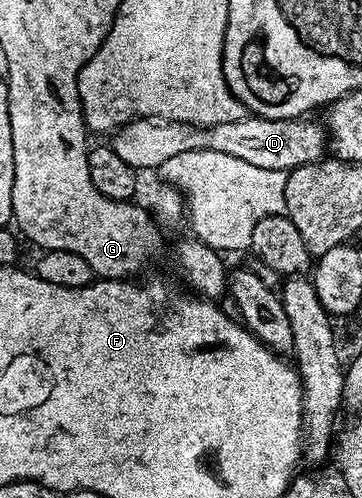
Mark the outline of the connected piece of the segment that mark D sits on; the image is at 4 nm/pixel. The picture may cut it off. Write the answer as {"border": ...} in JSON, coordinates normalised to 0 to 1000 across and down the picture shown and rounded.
{"border":[[[688,231],[635,247],[519,251],[508,243],[381,235],[318,261],[304,289],[315,303],[326,303],[329,315],[378,343],[431,343],[459,327],[459,319],[481,319],[481,311],[541,311],[555,303],[575,311],[646,311],[646,319],[669,319],[702,335],[804,343],[898,313],[912,283],[898,253],[851,241],[862,239],[735,239]]]}

